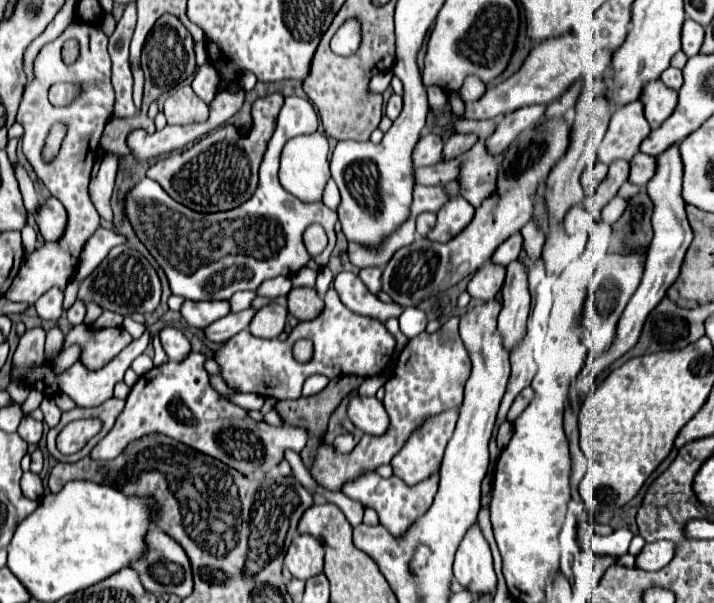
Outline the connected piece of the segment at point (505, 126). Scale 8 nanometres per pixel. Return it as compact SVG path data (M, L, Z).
M533 105L533 107L525 107L525 109L517 109L509 115L503 117L503 121L497 125L495 133L485 141L485 145L491 149L491 153L499 153L503 151L513 139L517 139L517 135L535 125L545 113L545 105Z

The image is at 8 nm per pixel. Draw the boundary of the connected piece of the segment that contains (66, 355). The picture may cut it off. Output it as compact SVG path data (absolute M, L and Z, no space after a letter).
M69 347L69 349L65 349L63 353L59 353L57 357L55 357L55 361L53 361L53 369L55 369L55 373L57 375L61 375L65 369L69 369L75 361L79 361L79 347Z

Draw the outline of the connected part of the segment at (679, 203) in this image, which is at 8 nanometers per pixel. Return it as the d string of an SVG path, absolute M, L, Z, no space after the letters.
M671 147L669 151L665 151L665 155L657 157L657 175L647 183L647 195L651 197L651 201L655 205L653 219L651 219L655 237L653 237L649 251L647 251L647 263L645 263L645 273L643 273L641 285L635 291L635 295L631 297L631 301L627 303L627 307L619 319L619 325L617 325L619 331L615 335L613 347L605 355L601 355L599 359L593 359L593 357L587 359L581 375L577 377L577 383L573 385L573 391L569 393L569 403L583 399L591 391L595 377L605 367L609 367L615 359L619 359L623 353L627 353L639 341L639 335L641 335L641 329L643 329L647 315L661 303L669 285L675 283L679 269L681 269L681 263L683 263L683 257L685 257L685 253L693 241L693 229L689 225L689 219L685 213L685 201L681 197L681 183L683 183L683 163L681 163L681 155L679 155L679 147Z

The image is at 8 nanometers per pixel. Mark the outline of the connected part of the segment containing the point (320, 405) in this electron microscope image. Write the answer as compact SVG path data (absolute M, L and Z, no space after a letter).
M343 375L331 379L321 393L313 397L299 397L295 401L279 401L275 409L281 413L287 425L305 427L315 437L323 437L331 413L349 393L357 391L363 381L365 379L355 375Z

